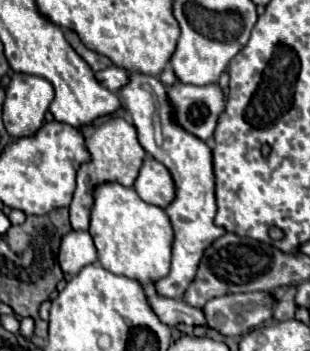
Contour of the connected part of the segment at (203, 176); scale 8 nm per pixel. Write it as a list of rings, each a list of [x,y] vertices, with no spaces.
[[[132,74],[128,76],[128,84],[120,88],[120,98],[124,108],[128,108],[132,116],[132,124],[138,132],[138,140],[142,148],[162,162],[176,184],[176,200],[166,208],[166,214],[174,226],[174,244],[172,244],[172,268],[170,274],[156,282],[156,292],[168,298],[182,298],[188,284],[194,280],[198,262],[202,258],[202,250],[208,248],[216,238],[226,234],[224,228],[214,224],[216,214],[216,198],[214,198],[214,172],[212,172],[212,150],[210,146],[184,132],[176,120],[172,120],[172,104],[168,104],[166,86],[146,74]]]

